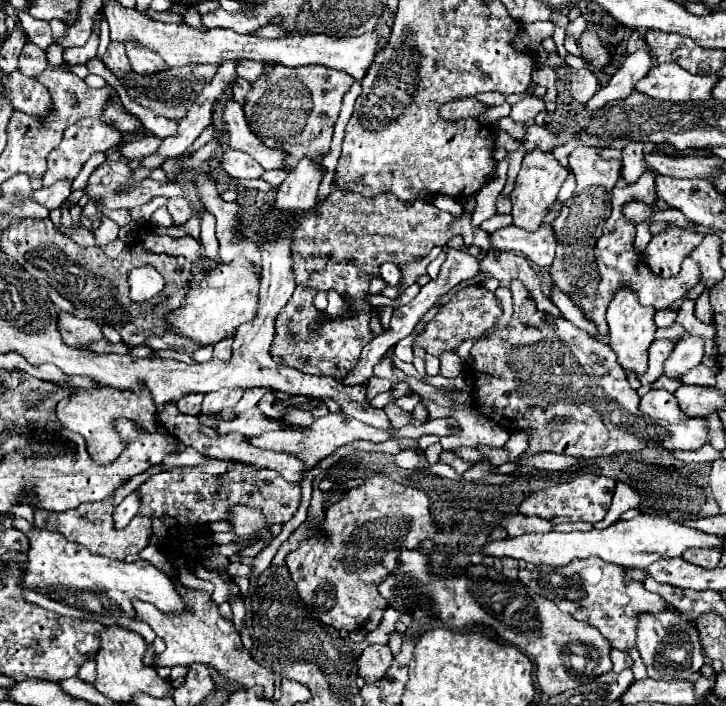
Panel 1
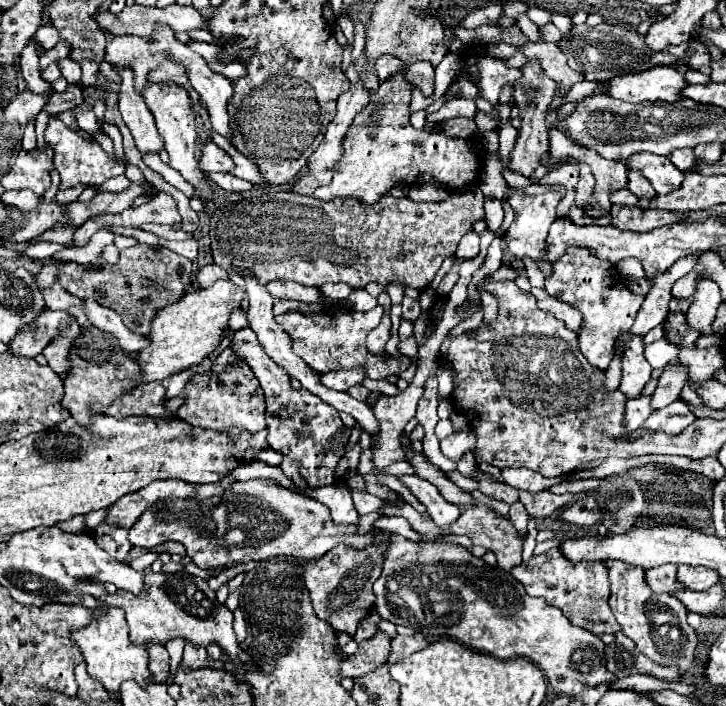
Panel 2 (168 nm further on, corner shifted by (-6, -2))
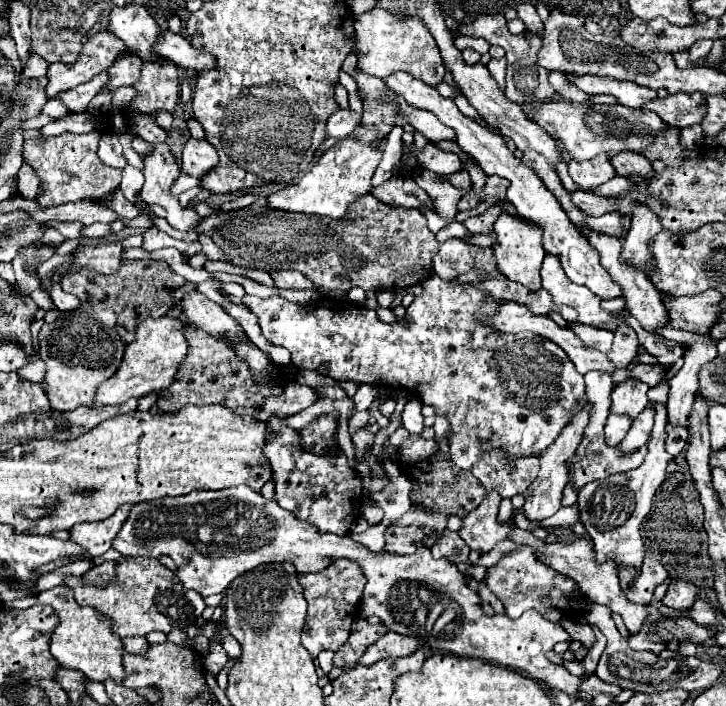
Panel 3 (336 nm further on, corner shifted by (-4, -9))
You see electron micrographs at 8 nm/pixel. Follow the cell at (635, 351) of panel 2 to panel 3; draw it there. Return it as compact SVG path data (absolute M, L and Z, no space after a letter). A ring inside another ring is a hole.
M626 381L622 385L616 385L612 393L610 413L628 415L630 419L636 419L636 415L640 415L648 405L646 393L648 393L648 387L638 381Z

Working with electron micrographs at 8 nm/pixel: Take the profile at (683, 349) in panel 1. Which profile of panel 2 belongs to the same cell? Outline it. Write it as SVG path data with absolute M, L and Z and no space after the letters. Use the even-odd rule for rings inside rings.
M668 364L658 380L658 388L652 394L652 408L660 410L668 404L672 404L674 400L680 398L682 386L688 382L688 368L684 368L684 364Z

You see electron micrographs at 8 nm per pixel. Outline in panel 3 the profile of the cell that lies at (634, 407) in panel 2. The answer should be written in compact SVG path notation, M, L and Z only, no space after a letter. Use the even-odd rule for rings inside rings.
M610 415L606 421L606 427L604 427L606 445L616 447L626 437L626 431L630 429L630 425L632 425L632 421L626 415Z

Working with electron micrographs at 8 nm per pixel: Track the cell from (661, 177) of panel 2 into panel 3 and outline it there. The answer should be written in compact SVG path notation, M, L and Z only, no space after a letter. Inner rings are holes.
M620 151L618 155L614 155L612 165L616 169L618 175L630 175L630 173L640 173L640 175L648 175L654 177L652 165L648 159L644 159L642 155L634 153L634 151Z

